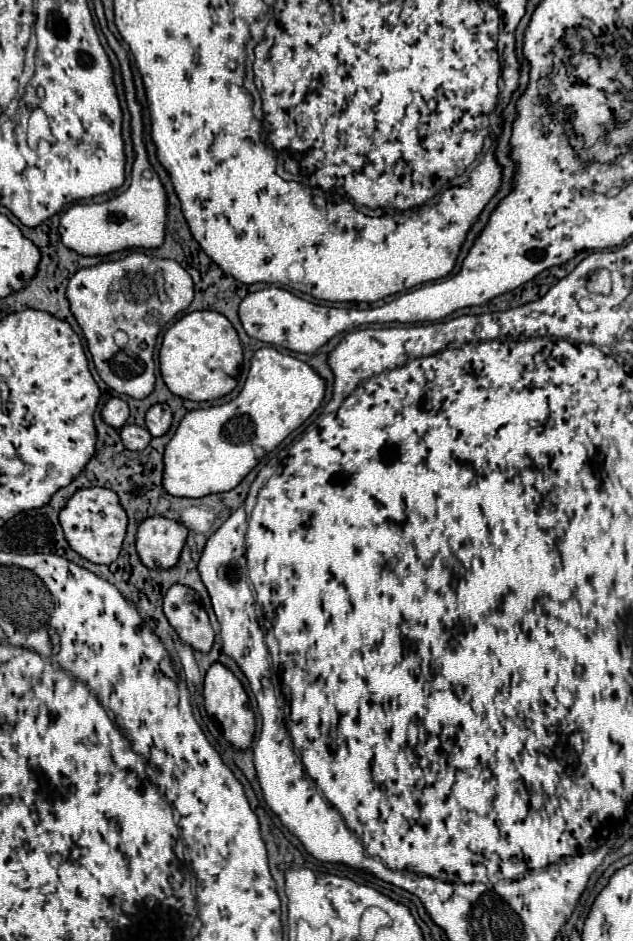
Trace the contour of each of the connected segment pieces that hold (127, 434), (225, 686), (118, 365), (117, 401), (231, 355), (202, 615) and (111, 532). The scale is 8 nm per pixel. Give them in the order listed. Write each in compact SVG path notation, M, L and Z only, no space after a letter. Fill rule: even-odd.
M124 425L120 429L120 439L122 439L122 443L124 443L126 449L130 449L130 451L142 451L150 443L152 435L144 427Z
M214 663L204 679L204 707L206 711L216 719L216 723L222 729L222 735L226 741L230 741L234 747L238 749L248 749L252 739L254 739L254 729L256 729L256 721L254 721L254 711L248 703L248 695L242 687L242 683L234 677L234 673L230 669L226 669L220 663Z
M130 253L124 259L118 261L106 261L96 267L86 267L80 269L68 283L66 287L66 297L70 299L70 311L76 317L86 341L88 349L92 353L94 365L102 381L114 389L120 395L130 395L134 399L144 399L152 393L154 389L154 345L158 331L162 329L164 323L168 323L178 311L186 309L194 297L194 285L192 277L176 263L170 259L156 259L148 257L144 253ZM122 329L128 333L128 343L124 349L120 349L112 335Z
M110 397L102 407L102 419L114 429L120 429L128 419L128 405L120 397Z
M194 311L178 319L166 333L160 347L160 373L166 387L190 401L212 401L236 387L242 365L242 345L230 321L216 311Z
M172 585L164 595L164 615L176 629L180 639L192 649L208 653L214 643L214 631L204 607L194 599L194 591L186 585Z
M88 487L88 489L78 489L66 503L66 507L60 511L60 525L64 529L68 545L84 559L100 565L110 565L112 561L118 559L124 535L126 535L126 525L128 517L126 511L122 511L118 495L114 491L104 489L104 487Z

